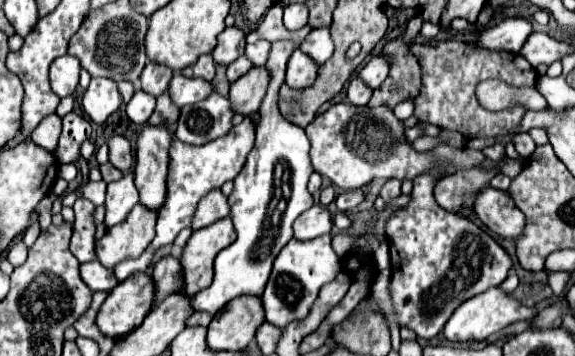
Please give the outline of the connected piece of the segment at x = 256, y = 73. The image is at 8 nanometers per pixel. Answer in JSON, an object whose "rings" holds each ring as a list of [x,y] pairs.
{"rings":[[[252,67],[246,75],[242,75],[238,81],[230,87],[230,101],[236,113],[250,115],[258,111],[270,83],[270,73],[264,71],[264,67]]]}

